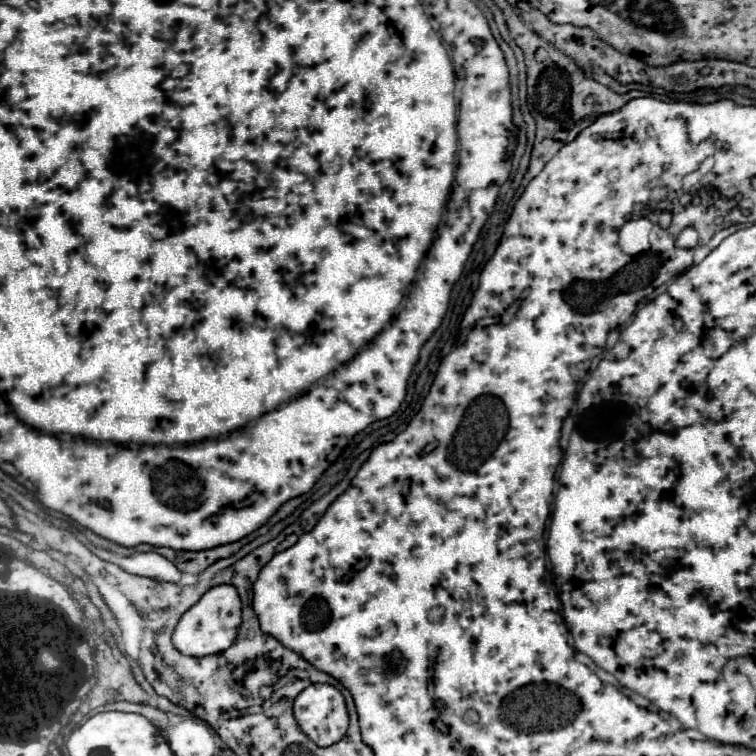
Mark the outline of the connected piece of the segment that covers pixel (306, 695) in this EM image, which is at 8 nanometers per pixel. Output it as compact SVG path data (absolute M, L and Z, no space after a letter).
M310 684L294 702L294 716L302 732L318 746L342 740L348 730L348 710L344 696L332 684Z

